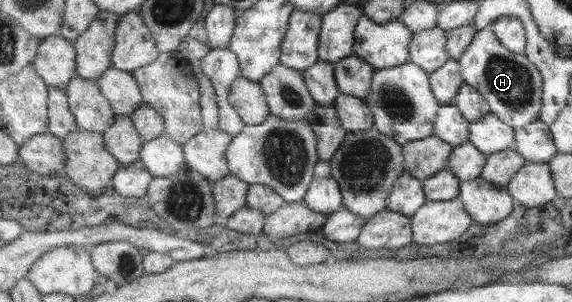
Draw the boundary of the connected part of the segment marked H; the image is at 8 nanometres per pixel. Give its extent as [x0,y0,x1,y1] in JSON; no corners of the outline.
[461,27,543,128]

